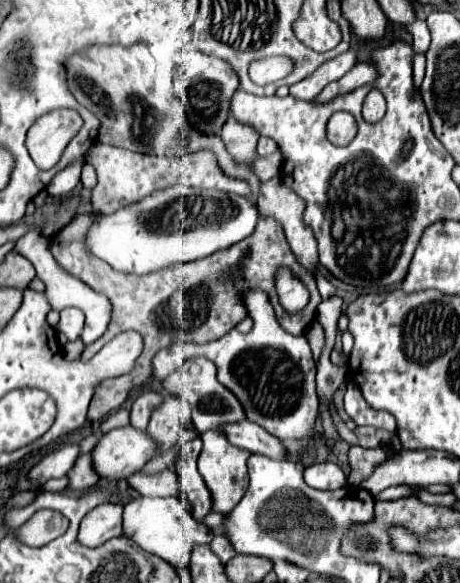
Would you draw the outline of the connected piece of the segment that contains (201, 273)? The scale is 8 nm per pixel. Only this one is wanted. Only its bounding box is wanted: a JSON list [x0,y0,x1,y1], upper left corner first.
[50,215,322,423]

